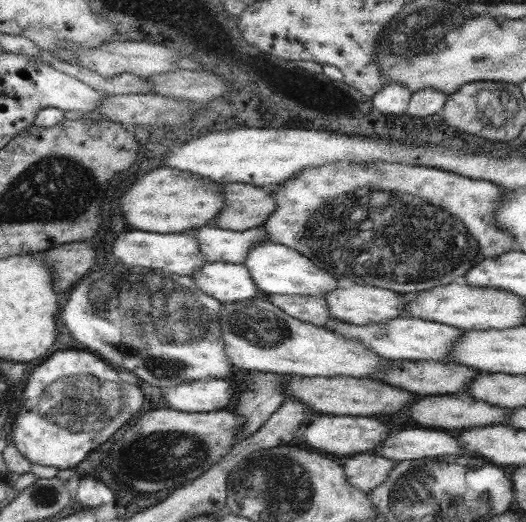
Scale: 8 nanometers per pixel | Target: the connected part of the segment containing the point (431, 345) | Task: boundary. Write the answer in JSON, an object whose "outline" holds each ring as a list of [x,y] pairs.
{"outline":[[[407,315],[391,318],[383,322],[371,322],[367,325],[355,326],[353,323],[337,319],[327,319],[325,328],[333,334],[339,334],[347,340],[361,342],[367,350],[373,350],[381,358],[389,360],[451,360],[451,345],[457,337],[461,337],[462,329],[426,319],[413,318]]]}

